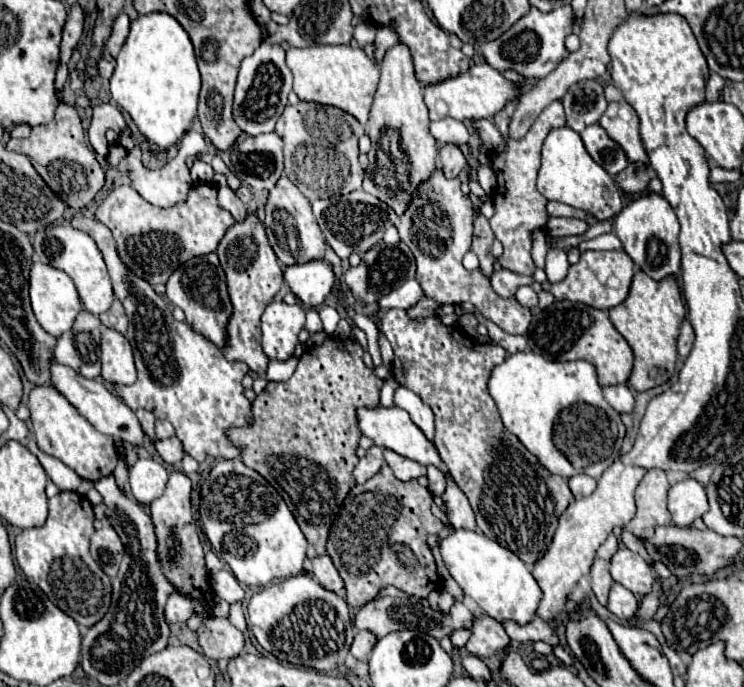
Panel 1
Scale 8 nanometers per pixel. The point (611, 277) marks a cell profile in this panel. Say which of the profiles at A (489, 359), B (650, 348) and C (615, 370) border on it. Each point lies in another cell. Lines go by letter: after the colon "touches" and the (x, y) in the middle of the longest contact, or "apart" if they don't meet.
A: apart
B: touches (628, 292)
C: touches (583, 304)

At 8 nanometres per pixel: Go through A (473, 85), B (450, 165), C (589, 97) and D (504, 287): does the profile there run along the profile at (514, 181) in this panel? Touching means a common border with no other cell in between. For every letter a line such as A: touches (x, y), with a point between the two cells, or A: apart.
A: touches (504, 106)
B: apart
C: touches (563, 112)
D: touches (514, 271)

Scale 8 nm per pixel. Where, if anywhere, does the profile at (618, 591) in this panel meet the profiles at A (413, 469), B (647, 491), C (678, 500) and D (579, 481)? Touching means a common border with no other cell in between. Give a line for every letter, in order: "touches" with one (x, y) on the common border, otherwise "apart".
A: apart
B: apart
C: apart
D: apart

